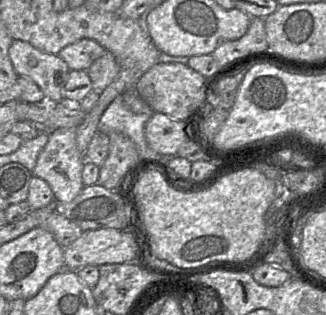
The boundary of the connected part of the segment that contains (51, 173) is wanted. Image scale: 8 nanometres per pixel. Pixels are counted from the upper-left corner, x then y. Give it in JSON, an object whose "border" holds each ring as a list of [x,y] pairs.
{"border":[[[58,128],[40,152],[33,176],[44,179],[56,201],[71,202],[83,190],[84,154],[76,144],[76,128]]]}

